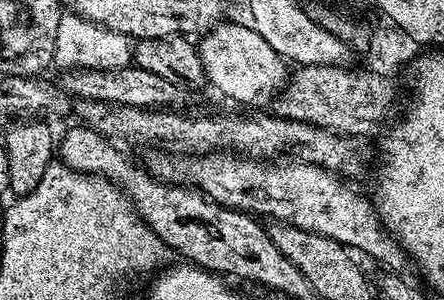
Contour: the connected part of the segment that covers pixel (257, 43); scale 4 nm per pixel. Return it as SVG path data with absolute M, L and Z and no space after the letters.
M220 21L198 39L197 47L208 83L237 102L255 104L279 74L289 74L288 63L269 48L265 36L257 36L253 28L245 28L240 22Z

